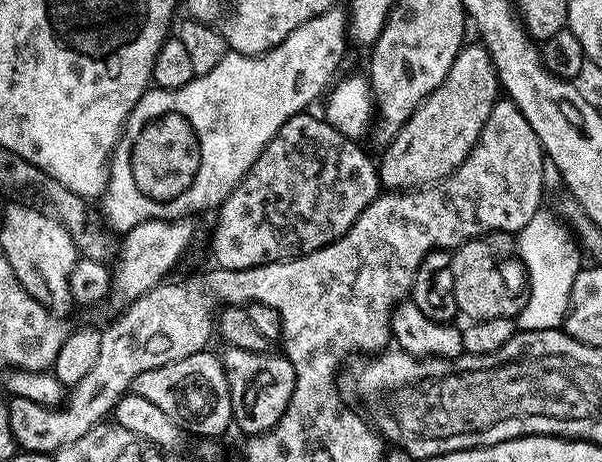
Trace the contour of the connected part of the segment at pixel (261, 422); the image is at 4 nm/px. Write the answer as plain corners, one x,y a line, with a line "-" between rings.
224,346
222,350
221,358
229,385
231,418
234,426
239,426
247,437
273,429
273,425
281,421
285,409
289,409
289,397
293,397
295,374
286,354
271,355
270,350
253,353
249,349
229,346

